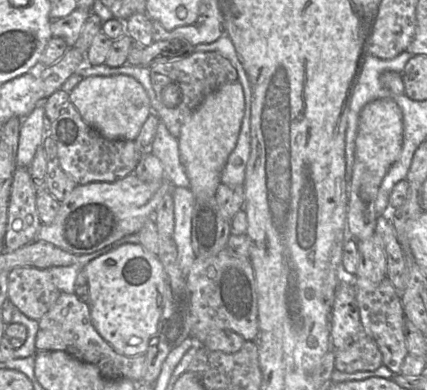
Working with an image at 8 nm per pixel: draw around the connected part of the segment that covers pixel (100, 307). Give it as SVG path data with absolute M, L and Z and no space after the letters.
M125 244L86 264L81 274L87 278L90 316L99 335L118 354L126 357L144 354L147 351L150 338L157 331L169 293L163 266L157 256L150 254L139 244Z

